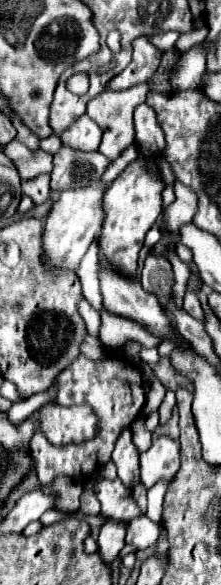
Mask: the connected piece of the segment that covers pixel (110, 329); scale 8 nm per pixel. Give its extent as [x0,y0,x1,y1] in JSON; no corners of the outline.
[99,308,161,350]

